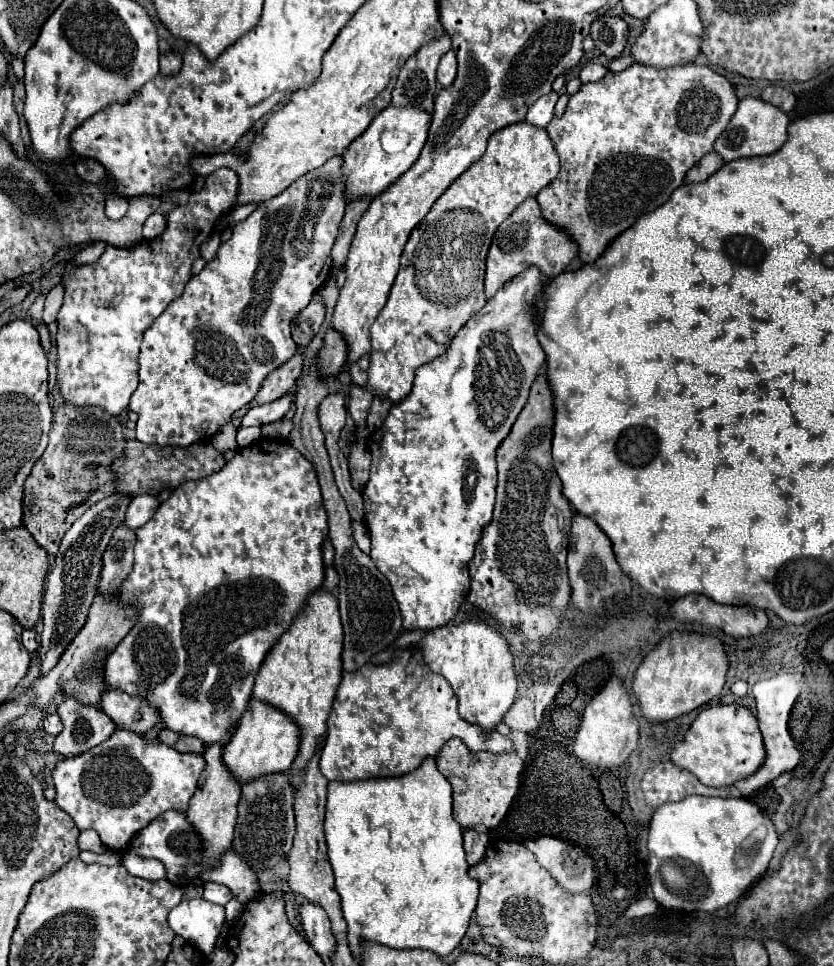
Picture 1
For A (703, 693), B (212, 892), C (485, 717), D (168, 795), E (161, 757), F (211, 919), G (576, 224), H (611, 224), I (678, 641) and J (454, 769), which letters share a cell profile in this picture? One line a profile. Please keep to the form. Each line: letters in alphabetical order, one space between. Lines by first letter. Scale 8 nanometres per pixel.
A I
B
C
D E
F
G H
J

